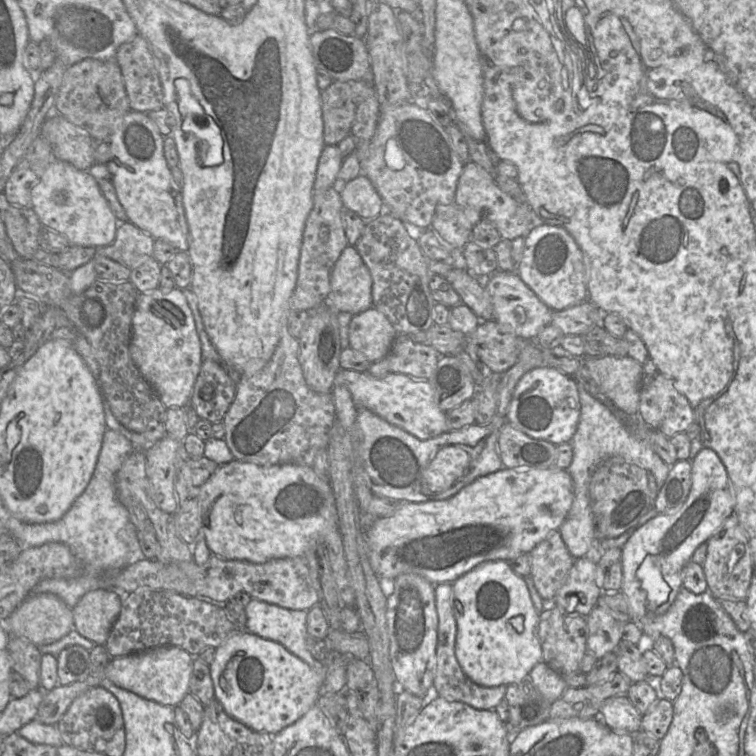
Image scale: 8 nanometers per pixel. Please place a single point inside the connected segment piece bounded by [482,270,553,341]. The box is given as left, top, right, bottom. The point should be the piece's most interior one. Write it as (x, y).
(516, 307)

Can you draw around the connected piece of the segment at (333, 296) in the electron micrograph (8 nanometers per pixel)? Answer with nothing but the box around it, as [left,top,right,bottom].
[327,245,372,315]

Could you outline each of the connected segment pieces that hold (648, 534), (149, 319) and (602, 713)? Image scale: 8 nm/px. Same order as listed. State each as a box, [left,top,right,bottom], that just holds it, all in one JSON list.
[[619,448,735,623],[129,288,204,409],[599,695,642,734]]

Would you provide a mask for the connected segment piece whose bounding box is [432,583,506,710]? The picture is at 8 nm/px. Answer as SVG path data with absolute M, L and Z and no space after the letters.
M440 583L435 585L435 605L438 615L437 644L433 690L437 696L451 701L463 702L476 709L494 710L495 706L504 699L506 686L484 687L473 682L461 669L455 656L455 641L457 633L454 615L452 584Z

